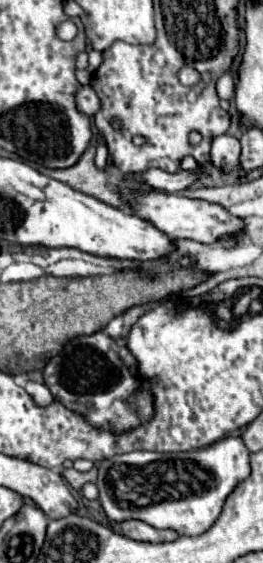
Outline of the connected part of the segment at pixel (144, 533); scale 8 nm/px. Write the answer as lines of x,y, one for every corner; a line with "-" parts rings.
136,519
122,521
120,529
122,529
122,535
126,535
130,539
136,539
136,541
158,543
158,541
174,541
174,539
178,539
176,531
172,531
172,529
156,529
156,527
148,525
148,523
136,521

